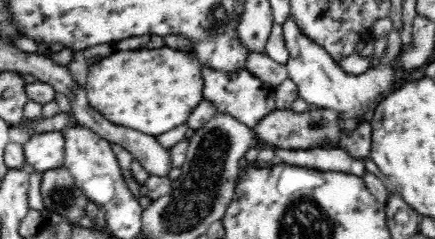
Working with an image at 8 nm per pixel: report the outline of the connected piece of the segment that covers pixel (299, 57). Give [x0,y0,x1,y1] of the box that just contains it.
[281,16,402,123]

